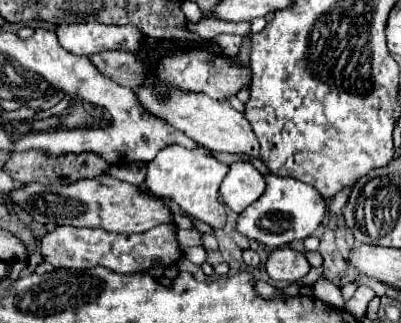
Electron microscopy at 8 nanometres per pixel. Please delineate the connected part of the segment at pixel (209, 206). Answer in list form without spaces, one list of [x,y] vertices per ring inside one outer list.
[[[167,145],[157,153],[157,157],[147,165],[145,183],[157,197],[173,199],[181,207],[181,211],[197,221],[211,225],[213,229],[225,227],[225,207],[219,203],[219,185],[227,175],[229,167],[219,163],[207,149],[183,149],[181,145]]]

